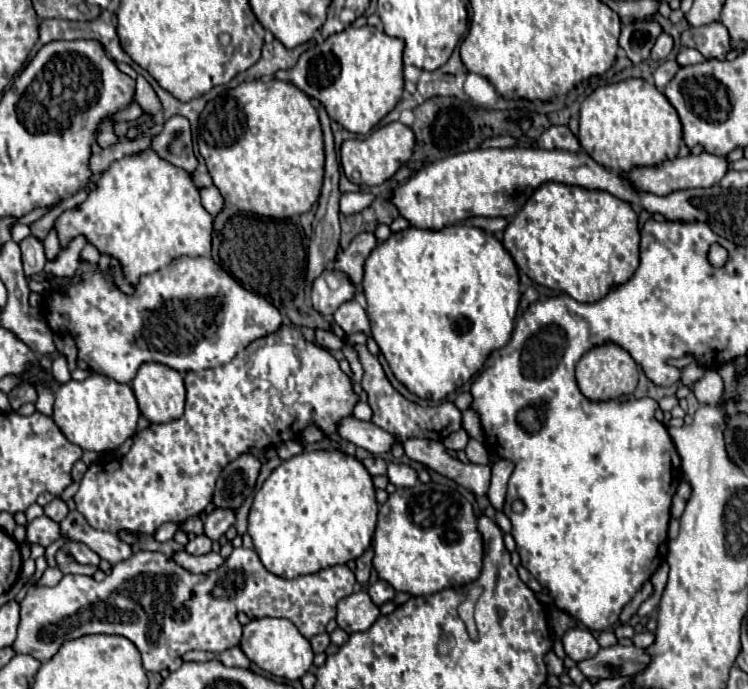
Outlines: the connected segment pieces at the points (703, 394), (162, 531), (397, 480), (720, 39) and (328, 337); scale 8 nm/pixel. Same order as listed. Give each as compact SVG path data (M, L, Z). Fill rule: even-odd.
M707 370L695 384L693 394L701 404L717 404L723 396L723 378L715 370Z
M167 522L167 524L163 524L161 528L157 528L157 530L155 530L153 538L155 538L157 542L167 542L167 540L171 540L171 538L173 538L173 534L175 534L175 532L177 532L177 524Z
M391 462L389 470L387 470L387 478L397 488L411 488L417 482L417 472L411 466L407 466L407 464Z
M713 22L699 28L687 28L681 34L681 44L685 48L699 50L705 58L717 60L725 60L725 54L731 50L729 32L721 22Z
M321 328L315 330L315 340L321 348L327 348L327 350L339 350L341 348L341 340L329 330L321 330Z

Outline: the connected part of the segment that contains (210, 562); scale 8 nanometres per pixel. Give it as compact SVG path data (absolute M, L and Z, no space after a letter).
M179 552L173 556L173 560L177 564L183 564L183 568L187 568L189 572L195 572L195 574L207 574L207 572L213 572L217 570L225 560L221 558L221 554L215 554L215 552L209 552L209 554L203 554L203 556L187 556L187 552Z

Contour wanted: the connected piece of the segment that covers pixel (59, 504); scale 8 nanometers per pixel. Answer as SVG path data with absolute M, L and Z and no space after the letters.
M53 498L47 506L45 506L45 514L55 520L55 522L63 522L67 518L67 504L61 498Z

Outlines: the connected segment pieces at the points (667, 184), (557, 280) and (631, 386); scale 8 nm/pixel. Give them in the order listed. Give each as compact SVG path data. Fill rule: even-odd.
M701 152L701 154L689 154L687 158L675 158L675 160L665 160L657 166L649 166L649 168L635 168L629 174L625 174L639 190L645 192L653 192L657 196L665 196L669 192L675 190L685 190L685 188L709 188L713 184L717 184L729 170L729 160L725 156L715 156L709 152Z
M545 182L533 192L513 222L505 228L503 246L513 256L519 270L533 282L555 292L565 292L577 302L593 304L603 300L617 286L623 286L639 266L637 214L627 202L611 196L609 192L591 192L579 186Z
M615 344L595 346L577 362L579 390L591 402L607 402L607 400L617 400L621 396L633 394L637 386L637 376L639 376L639 370L635 360L629 356L629 352L625 352Z

